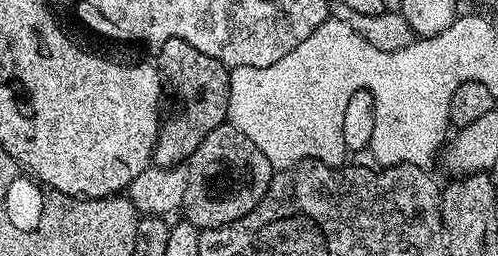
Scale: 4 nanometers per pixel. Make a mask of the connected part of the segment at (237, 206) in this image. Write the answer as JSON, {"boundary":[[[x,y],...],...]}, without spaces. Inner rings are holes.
{"boundary":[[[227,122],[210,130],[210,134],[202,138],[202,146],[194,150],[186,167],[188,177],[182,216],[201,230],[221,228],[250,214],[250,210],[254,210],[254,206],[258,206],[267,194],[274,175],[266,154],[262,154],[262,150],[258,150],[258,146],[254,146],[242,130]]]}

